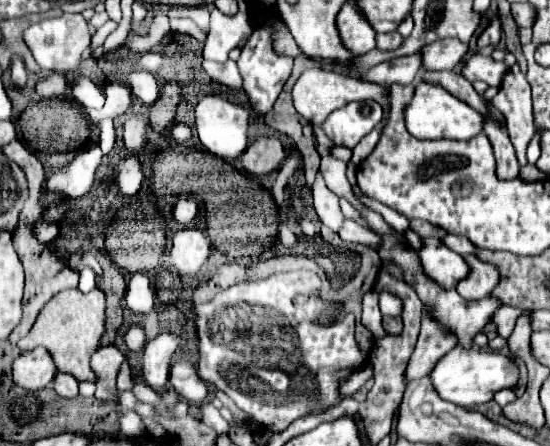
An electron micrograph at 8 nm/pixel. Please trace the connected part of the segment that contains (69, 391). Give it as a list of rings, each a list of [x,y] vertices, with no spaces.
[[[57,372],[53,382],[55,382],[53,388],[55,388],[55,392],[57,392],[59,396],[63,396],[63,398],[75,398],[75,396],[77,396],[77,380],[75,380],[73,376]]]

